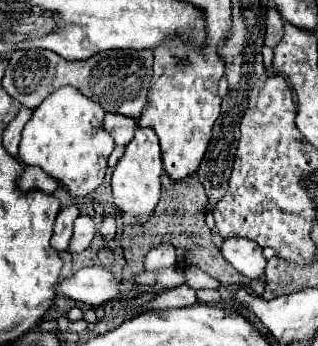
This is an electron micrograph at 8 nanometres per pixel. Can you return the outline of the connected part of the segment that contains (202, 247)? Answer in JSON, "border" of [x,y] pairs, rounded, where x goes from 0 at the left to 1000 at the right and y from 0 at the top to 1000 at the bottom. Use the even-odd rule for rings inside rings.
{"border":[[[522,497],[509,503],[509,561],[503,561],[503,584],[491,595],[491,607],[478,613],[478,630],[465,630],[447,647],[428,653],[390,653],[384,682],[377,682],[377,711],[390,717],[390,740],[396,740],[396,769],[384,786],[384,809],[415,809],[434,786],[453,780],[453,740],[503,705],[541,705],[553,717],[553,763],[585,780],[591,769],[616,769],[629,780],[642,780],[648,792],[660,792],[667,803],[679,803],[698,827],[786,827],[786,838],[811,855],[830,850],[830,803],[792,809],[792,803],[767,803],[755,798],[755,786],[742,786],[692,734],[692,723],[673,711],[660,665],[642,642],[642,595],[648,595],[648,549],[629,532],[629,520],[616,514],[616,497],[597,503],[591,514],[572,520],[547,520],[535,514]]]}

